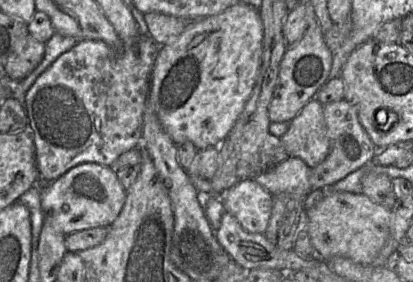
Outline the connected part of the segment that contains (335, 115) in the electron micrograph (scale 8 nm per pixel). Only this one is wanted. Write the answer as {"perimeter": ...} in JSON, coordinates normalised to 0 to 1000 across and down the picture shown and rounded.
{"perimeter":[[[828,351],[782,372],[782,401],[799,496],[799,535],[775,582],[751,603],[748,645],[755,674],[797,670],[850,610],[891,582],[906,582],[906,557],[915,535],[872,440],[862,379],[840,355]]]}

